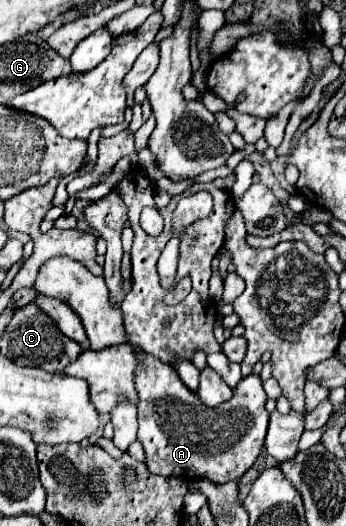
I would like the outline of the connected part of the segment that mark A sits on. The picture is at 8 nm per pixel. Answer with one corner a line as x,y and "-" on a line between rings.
138,350
136,354
138,368
134,372
134,386
138,388
138,442
144,446
148,470
160,476
182,476
190,480
208,478
216,484
240,478
256,462
264,446
268,412
264,408
266,392
262,388
262,380
258,376
242,378
234,388
234,396
226,404
218,408
208,408
194,392
190,392
182,384
172,366
162,364
158,358
144,354
142,350

